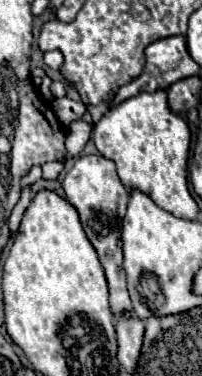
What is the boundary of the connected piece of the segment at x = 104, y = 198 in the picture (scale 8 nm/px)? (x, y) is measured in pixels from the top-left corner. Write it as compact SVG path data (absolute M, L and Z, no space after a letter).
M87 155L75 161L75 165L67 171L63 179L63 189L65 189L65 199L77 209L83 231L91 245L95 247L99 261L105 269L105 277L109 283L109 303L113 313L123 313L131 311L131 299L125 287L125 273L123 273L123 253L121 253L121 221L125 217L125 207L129 201L129 193L125 185L121 183L115 163L105 159L103 155Z

